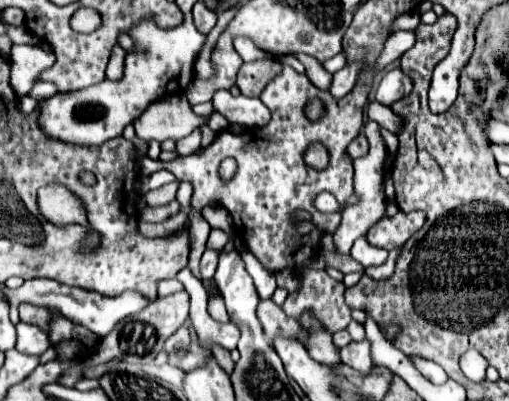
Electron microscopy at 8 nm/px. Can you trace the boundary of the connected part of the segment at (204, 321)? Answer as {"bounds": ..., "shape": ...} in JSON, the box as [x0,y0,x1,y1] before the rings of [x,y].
{"bounds":[178,267,240,351],"shape":[[[184,267],[178,273],[178,279],[184,283],[188,295],[190,295],[190,321],[198,333],[198,339],[202,345],[220,345],[228,351],[236,349],[236,343],[240,339],[240,331],[234,323],[218,323],[208,315],[206,309],[206,289],[204,285],[190,273],[188,267]]]}

